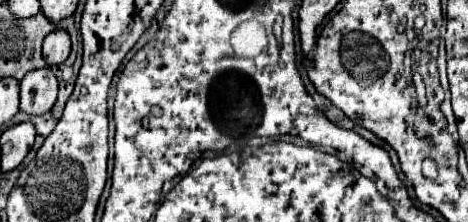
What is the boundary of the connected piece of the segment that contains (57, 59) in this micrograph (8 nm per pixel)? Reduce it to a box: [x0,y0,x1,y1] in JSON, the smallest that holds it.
[42,30,70,66]

